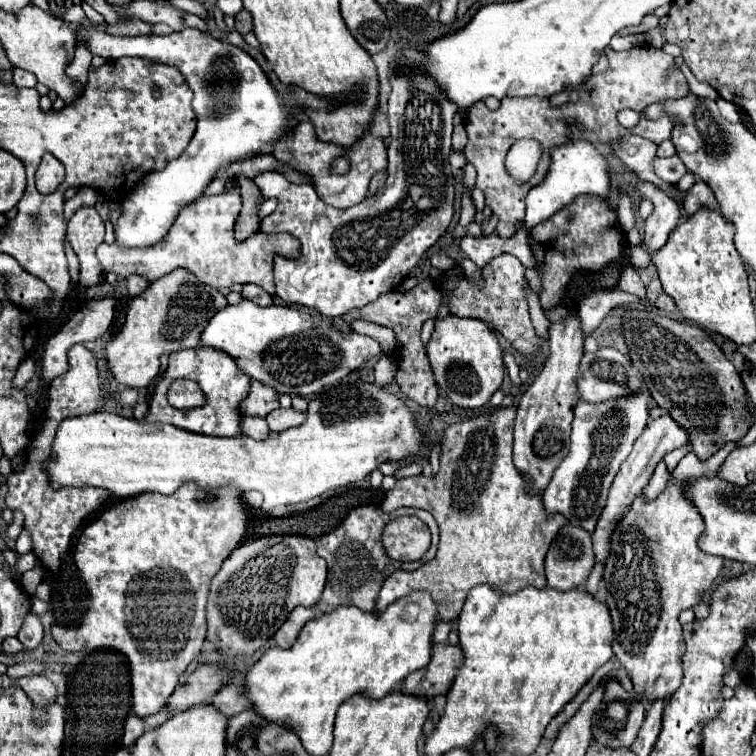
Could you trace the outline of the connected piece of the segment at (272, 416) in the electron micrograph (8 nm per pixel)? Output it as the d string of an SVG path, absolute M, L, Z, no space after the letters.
M275 409L273 413L269 413L269 417L265 417L269 431L271 433L281 433L289 427L297 427L305 421L305 413L299 413L295 409Z

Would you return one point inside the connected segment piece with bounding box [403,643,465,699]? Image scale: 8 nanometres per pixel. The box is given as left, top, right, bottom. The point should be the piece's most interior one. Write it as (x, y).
(436, 678)

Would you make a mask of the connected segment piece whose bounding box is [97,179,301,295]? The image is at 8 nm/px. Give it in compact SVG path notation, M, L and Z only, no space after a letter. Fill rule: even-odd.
M237 181L219 195L203 195L199 201L187 205L169 233L153 247L147 249L123 249L119 245L101 243L97 247L97 259L105 273L115 273L117 277L127 277L131 273L139 273L145 279L153 281L177 267L185 267L197 275L197 279L205 285L211 285L219 291L229 289L235 283L255 283L263 287L267 293L275 295L273 283L273 263L271 257L277 253L287 259L301 257L301 243L291 233L261 233L257 231L245 241L237 241L233 237L233 225L241 211L241 191Z

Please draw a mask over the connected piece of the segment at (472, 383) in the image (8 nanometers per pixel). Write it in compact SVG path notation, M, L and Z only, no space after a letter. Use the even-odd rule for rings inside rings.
M449 315L435 321L435 331L427 343L427 357L435 375L435 381L447 397L459 407L483 407L489 403L491 395L501 387L505 365L503 351L493 335L493 331L473 317Z

